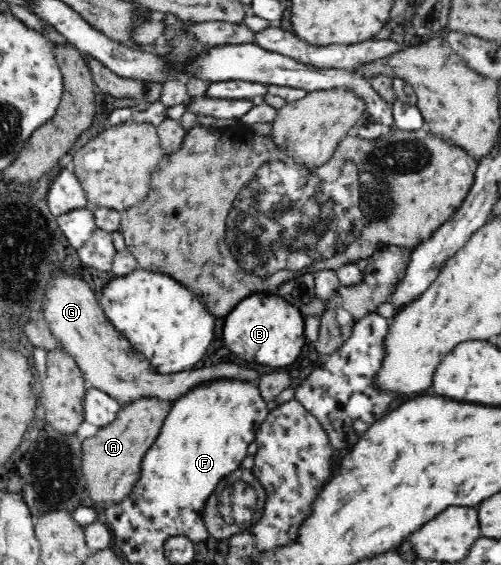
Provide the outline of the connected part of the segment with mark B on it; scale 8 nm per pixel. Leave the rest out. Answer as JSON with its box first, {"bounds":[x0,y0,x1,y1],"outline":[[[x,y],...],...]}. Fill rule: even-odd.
{"bounds":[225,293,308,368],"outline":[[[260,293],[249,296],[225,316],[225,342],[227,348],[245,362],[255,362],[269,368],[288,367],[297,362],[307,345],[305,325],[308,324],[301,309],[277,295]]]}

